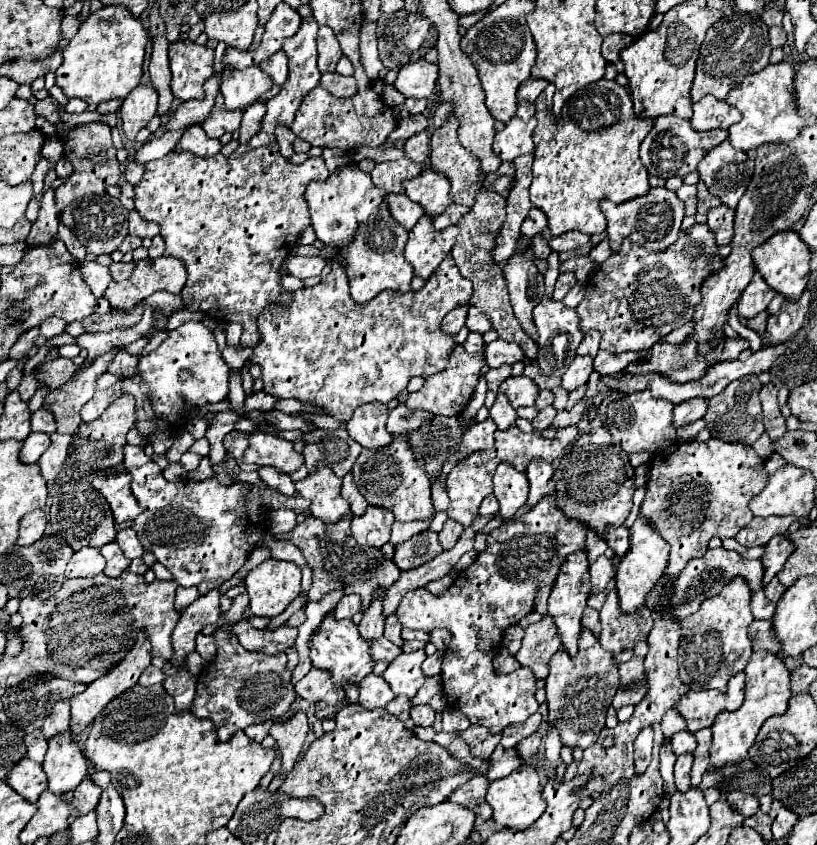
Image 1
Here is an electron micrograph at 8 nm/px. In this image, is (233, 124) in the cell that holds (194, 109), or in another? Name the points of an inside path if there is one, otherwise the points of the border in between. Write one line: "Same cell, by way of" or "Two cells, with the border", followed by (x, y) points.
Two cells, with the border (202, 126), (203, 123), (207, 120), (207, 117), (211, 115), (212, 108), (215, 106), (216, 98), (220, 92)

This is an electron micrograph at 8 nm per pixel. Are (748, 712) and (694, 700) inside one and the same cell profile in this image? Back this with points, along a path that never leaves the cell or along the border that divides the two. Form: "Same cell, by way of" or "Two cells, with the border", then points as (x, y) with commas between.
Two cells, with the border (710, 728), (713, 726), (719, 713), (723, 711), (735, 712), (743, 705), (746, 689), (744, 670)

